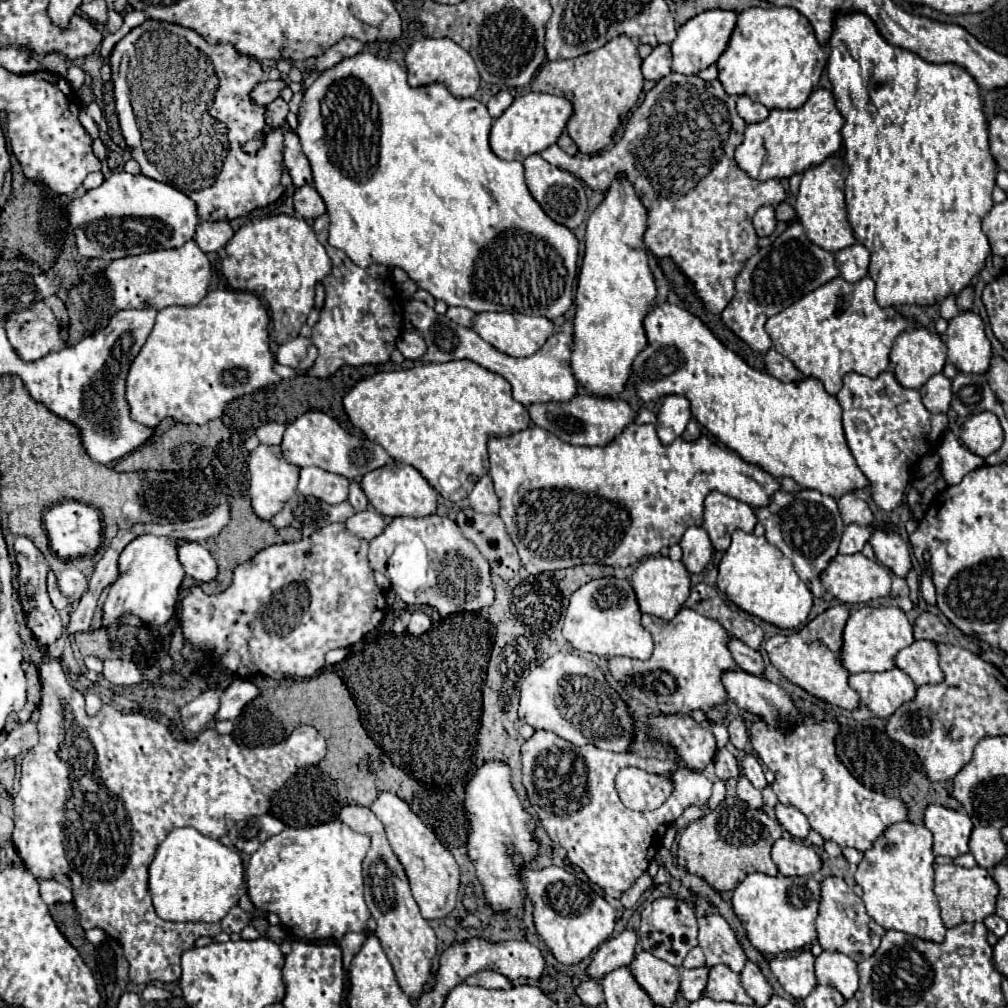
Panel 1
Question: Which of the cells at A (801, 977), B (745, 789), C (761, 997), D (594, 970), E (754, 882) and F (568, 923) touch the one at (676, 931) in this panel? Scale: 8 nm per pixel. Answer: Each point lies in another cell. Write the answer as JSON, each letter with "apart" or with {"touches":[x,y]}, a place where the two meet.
{"A":"apart","B":"apart","C":"apart","D":{"touches":[637,938]},"E":"apart","F":"apart"}

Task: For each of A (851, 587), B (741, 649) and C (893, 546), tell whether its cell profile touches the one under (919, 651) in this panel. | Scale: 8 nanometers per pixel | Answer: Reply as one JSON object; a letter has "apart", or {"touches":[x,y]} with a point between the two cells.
{"A":"apart","B":"apart","C":"apart"}

